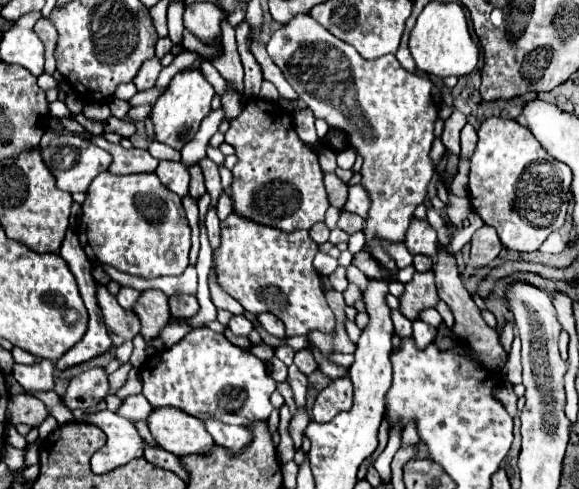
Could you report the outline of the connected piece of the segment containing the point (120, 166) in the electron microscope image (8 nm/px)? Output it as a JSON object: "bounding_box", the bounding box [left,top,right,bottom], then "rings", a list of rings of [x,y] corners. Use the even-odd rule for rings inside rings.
{"bounding_box":[87,136,159,174],"rings":[[[87,136],[93,144],[107,150],[113,156],[109,172],[113,174],[141,174],[141,172],[155,172],[159,162],[141,148],[123,148],[121,144],[111,144],[103,136]]]}

